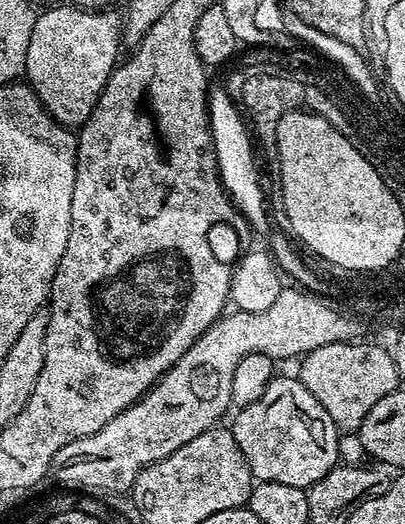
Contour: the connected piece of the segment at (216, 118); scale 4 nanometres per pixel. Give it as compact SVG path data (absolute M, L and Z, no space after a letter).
M219 84L208 87L206 104L209 112L209 129L212 131L213 145L216 150L217 169L220 171L221 183L229 193L230 200L236 205L238 212L245 217L246 225L257 232L268 233L271 228L271 217L267 211L263 176L259 160L255 158L253 138L236 101Z

